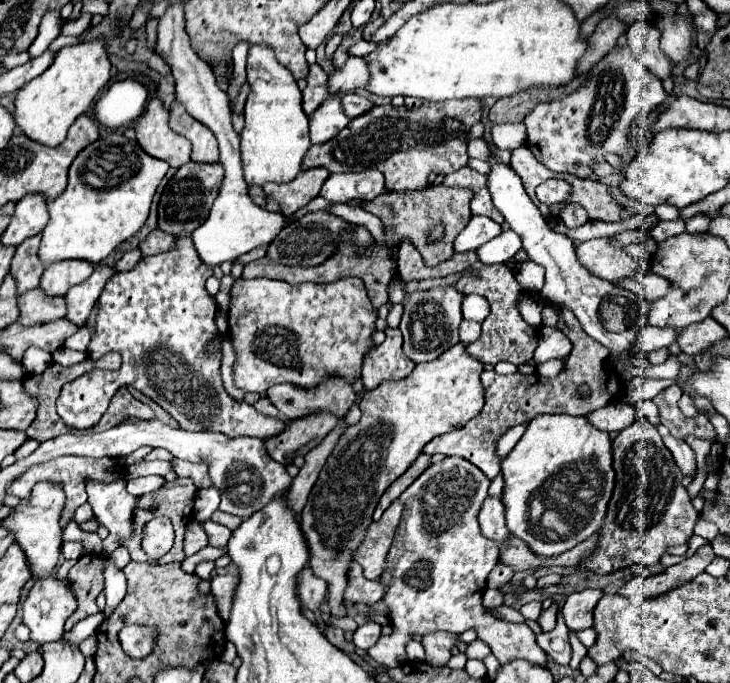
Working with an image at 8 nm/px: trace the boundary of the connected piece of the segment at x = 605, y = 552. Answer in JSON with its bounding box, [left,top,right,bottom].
[581,416,699,576]

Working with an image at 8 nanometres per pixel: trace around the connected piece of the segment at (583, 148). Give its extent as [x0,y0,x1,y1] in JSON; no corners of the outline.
[527,46,667,176]

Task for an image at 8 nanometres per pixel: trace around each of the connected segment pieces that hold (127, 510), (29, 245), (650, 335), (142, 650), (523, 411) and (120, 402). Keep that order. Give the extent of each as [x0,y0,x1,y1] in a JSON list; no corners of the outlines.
[[85,482,137,554],[9,236,45,294],[635,326,677,352],[119,626,159,658],[423,304,613,478],[93,388,155,432]]

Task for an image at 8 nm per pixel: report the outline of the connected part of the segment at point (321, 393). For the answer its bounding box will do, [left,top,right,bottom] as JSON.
[267,378,357,420]

